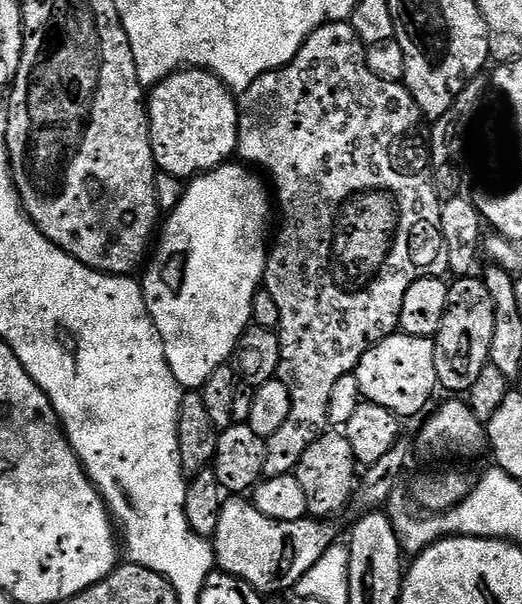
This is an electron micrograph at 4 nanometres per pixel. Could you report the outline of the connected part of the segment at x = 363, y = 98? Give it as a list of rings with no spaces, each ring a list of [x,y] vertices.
[[[351,23],[323,24],[317,30],[313,30],[313,34],[309,34],[301,50],[297,50],[295,57],[286,66],[277,68],[274,72],[261,74],[261,78],[254,80],[241,93],[237,103],[239,105],[238,159],[244,165],[254,166],[256,169],[264,168],[264,170],[259,170],[266,173],[269,180],[269,175],[271,175],[270,183],[277,197],[277,208],[278,211],[279,208],[283,211],[284,216],[279,233],[276,236],[274,233],[262,282],[262,287],[269,294],[273,294],[277,302],[277,310],[281,310],[277,329],[281,346],[281,362],[277,378],[285,386],[285,390],[289,390],[291,399],[289,418],[281,425],[281,430],[277,430],[277,434],[266,437],[264,477],[281,478],[292,475],[295,467],[301,462],[301,454],[305,454],[305,450],[309,450],[309,446],[313,446],[313,442],[317,442],[317,438],[328,431],[327,415],[333,385],[341,378],[352,375],[359,364],[359,359],[371,347],[381,343],[387,336],[396,335],[399,328],[401,302],[405,302],[405,294],[409,286],[413,286],[413,282],[422,280],[425,276],[432,275],[433,270],[439,270],[435,268],[449,269],[449,254],[441,234],[443,205],[439,193],[435,190],[435,180],[431,177],[431,145],[429,132],[425,127],[424,114],[409,94],[406,84],[394,80],[383,80],[377,74],[373,74],[373,70],[369,70],[366,47],[357,38],[357,30],[353,30]]]

